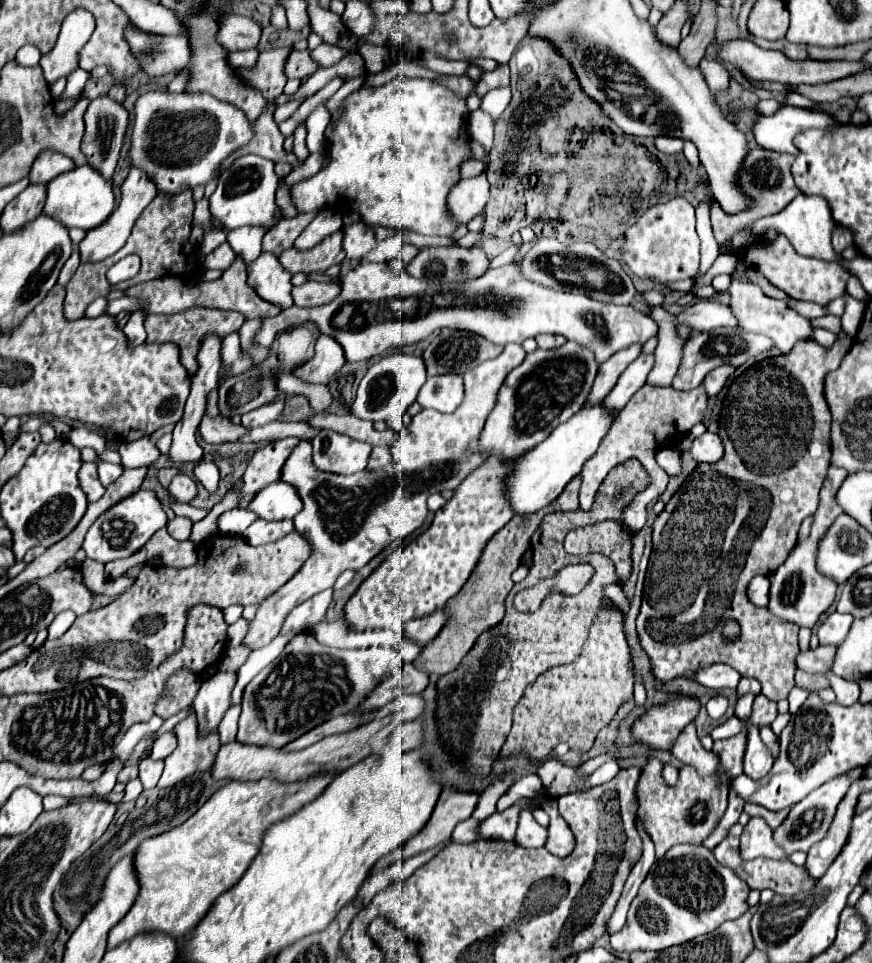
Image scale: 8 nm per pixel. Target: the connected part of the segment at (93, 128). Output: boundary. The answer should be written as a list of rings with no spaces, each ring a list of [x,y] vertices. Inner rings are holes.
[[[109,96],[95,98],[85,112],[85,136],[81,142],[81,152],[85,154],[87,164],[97,172],[101,172],[101,176],[107,180],[113,178],[113,172],[119,160],[119,150],[123,144],[123,134],[127,130],[127,122],[129,122],[127,110],[115,100],[111,100]]]

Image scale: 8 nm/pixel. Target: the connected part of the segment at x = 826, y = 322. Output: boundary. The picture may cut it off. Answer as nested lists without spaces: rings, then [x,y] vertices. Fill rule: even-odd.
[[[827,314],[827,316],[821,316],[821,318],[811,318],[809,322],[811,322],[813,328],[819,326],[819,328],[825,328],[825,330],[831,330],[833,334],[837,334],[841,330],[841,320],[837,316]]]

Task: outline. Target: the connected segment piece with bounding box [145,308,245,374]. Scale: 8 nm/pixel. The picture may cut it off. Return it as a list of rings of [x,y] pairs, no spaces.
[[[187,308],[187,312],[179,312],[175,316],[159,316],[159,314],[147,316],[145,318],[145,330],[147,330],[149,342],[173,342],[173,344],[177,344],[181,350],[181,364],[189,370],[189,374],[193,374],[197,370],[195,354],[197,354],[201,336],[207,332],[215,332],[223,338],[229,332],[239,330],[243,320],[245,318],[239,312],[219,312],[219,310],[211,310],[211,308]]]

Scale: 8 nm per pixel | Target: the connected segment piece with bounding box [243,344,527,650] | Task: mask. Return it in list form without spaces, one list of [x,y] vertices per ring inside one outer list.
[[[507,344],[497,358],[467,370],[463,374],[465,400],[453,414],[422,410],[414,402],[407,410],[411,416],[417,414],[407,428],[409,436],[413,438],[411,458],[403,464],[339,476],[331,472],[319,472],[319,468],[311,464],[311,440],[301,440],[295,446],[282,468],[280,479],[295,486],[299,496],[305,500],[303,512],[295,516],[295,530],[311,544],[311,556],[285,586],[259,604],[243,644],[249,644],[253,650],[267,646],[279,634],[285,616],[297,604],[325,588],[331,588],[343,570],[359,570],[393,540],[403,540],[415,532],[427,518],[429,494],[443,492],[445,488],[455,490],[471,470],[483,464],[485,458],[477,448],[479,432],[491,408],[497,404],[497,394],[503,380],[525,360],[525,356],[527,352],[521,344]]]

